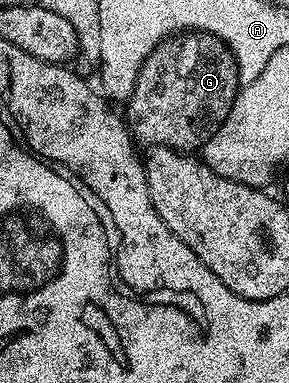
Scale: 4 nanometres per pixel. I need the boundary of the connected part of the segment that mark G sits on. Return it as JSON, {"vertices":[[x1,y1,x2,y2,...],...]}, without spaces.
{"vertices":[[182,31,160,41,147,55,137,75,137,82,128,101,124,102,123,120,138,146,162,145,178,151,201,151,215,135,215,131,227,119,239,92,237,61,229,46,210,33]]}

